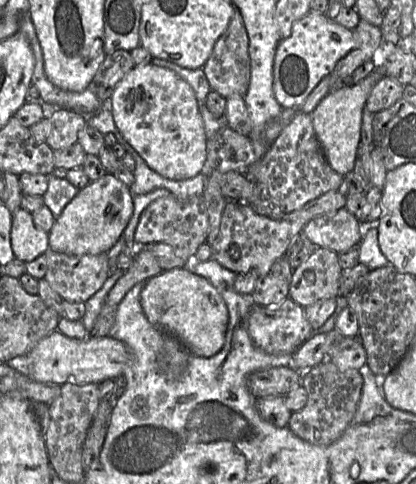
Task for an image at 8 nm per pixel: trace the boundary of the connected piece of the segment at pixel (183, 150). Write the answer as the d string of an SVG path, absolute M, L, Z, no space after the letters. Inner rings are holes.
M153 64L134 66L116 85L109 110L121 135L152 170L171 180L201 173L207 159L203 120L193 89L175 72Z

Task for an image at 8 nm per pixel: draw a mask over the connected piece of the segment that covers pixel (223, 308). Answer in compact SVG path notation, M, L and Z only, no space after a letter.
M183 267L161 271L140 284L140 302L148 321L164 335L178 339L190 356L211 357L225 343L227 305L218 290L204 277Z

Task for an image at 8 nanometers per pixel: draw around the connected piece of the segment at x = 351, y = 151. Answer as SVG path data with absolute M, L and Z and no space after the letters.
M383 65L375 67L361 82L329 92L311 113L313 127L325 157L331 168L342 176L346 176L354 168L363 110L373 87L383 77Z

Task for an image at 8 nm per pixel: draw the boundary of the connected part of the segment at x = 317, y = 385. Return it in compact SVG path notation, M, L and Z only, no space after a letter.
M325 360L302 373L301 385L307 392L307 403L298 412L292 413L287 428L299 439L320 447L327 447L338 441L351 424L362 393L363 376L359 370L341 371L330 360Z

